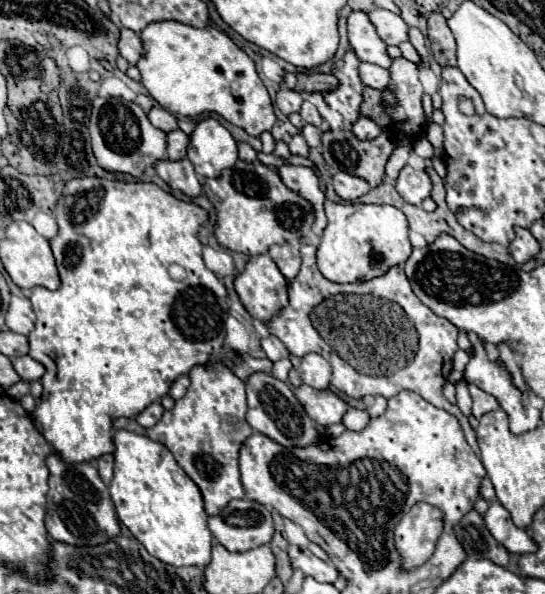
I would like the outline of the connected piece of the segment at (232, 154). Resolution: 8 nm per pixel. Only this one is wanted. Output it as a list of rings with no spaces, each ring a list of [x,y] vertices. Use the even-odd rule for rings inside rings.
[[[202,120],[190,136],[188,160],[192,162],[196,174],[218,178],[222,170],[232,168],[238,162],[236,140],[218,120]]]

